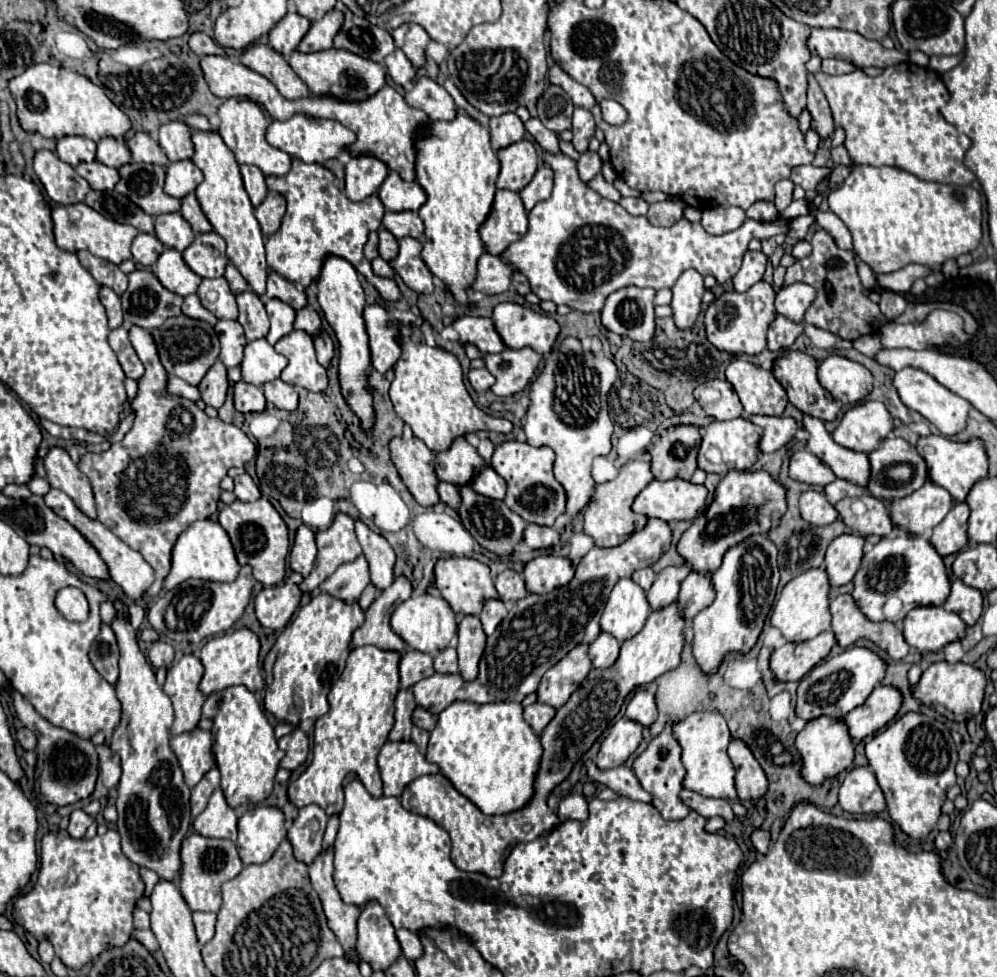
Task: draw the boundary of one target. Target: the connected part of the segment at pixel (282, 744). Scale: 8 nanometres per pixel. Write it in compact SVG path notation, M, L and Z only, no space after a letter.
M295 728L293 734L287 734L279 740L279 748L285 752L285 758L281 760L281 768L295 770L307 760L309 738L301 728Z

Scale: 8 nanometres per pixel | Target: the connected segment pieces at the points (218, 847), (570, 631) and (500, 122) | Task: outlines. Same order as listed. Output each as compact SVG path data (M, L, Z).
M191 834L183 840L181 846L181 880L179 888L181 894L191 910L201 910L201 912L219 912L221 908L221 884L235 878L243 870L243 862L237 854L237 848L231 840L215 840L215 838L205 838L201 834Z
M651 518L647 522L647 526L635 534L631 534L631 538L615 548L591 548L581 562L575 568L575 578L561 588L555 588L549 594L527 594L525 598L517 600L511 604L509 614L503 618L503 622L497 626L497 630L487 638L487 648L483 652L481 658L481 668L479 668L479 676L471 682L465 682L459 674L433 674L429 678L419 680L413 686L413 694L417 698L417 704L423 706L425 710L429 710L431 714L439 714L443 712L449 704L453 704L455 700L467 700L467 702L475 702L475 704L487 704L487 702L521 702L527 694L535 692L541 676L555 666L561 658L565 658L575 646L579 644L591 644L599 634L599 620L605 608L605 602L609 598L611 588L615 586L615 582L619 578L629 578L635 570L639 568L647 568L651 564L655 564L663 552L667 552L671 546L671 528L667 522L661 522L657 518Z
M507 112L507 114L501 114L497 118L491 118L489 128L491 128L493 150L507 148L507 146L519 142L523 138L523 134L525 134L523 122L513 112Z

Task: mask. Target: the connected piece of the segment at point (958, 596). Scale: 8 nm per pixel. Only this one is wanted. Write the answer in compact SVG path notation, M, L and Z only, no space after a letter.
M955 578L951 584L951 594L943 608L959 614L967 626L973 626L981 616L981 604L981 592L971 586L965 586L959 578Z

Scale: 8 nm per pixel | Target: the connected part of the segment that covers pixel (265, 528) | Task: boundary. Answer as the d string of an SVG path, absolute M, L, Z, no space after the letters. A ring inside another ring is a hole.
M259 498L257 502L235 500L219 512L219 524L229 534L239 564L249 564L253 568L255 580L265 586L273 586L283 580L290 552L288 528L267 498Z

